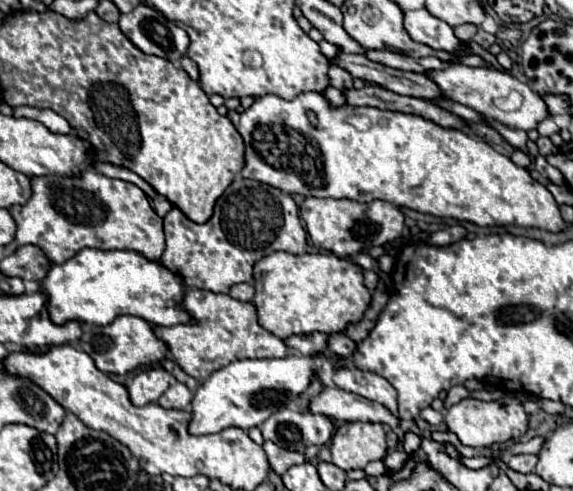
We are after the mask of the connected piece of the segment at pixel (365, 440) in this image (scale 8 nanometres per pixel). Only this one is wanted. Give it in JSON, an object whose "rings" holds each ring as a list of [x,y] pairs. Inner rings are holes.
{"rings":[[[345,422],[331,440],[333,464],[343,470],[365,468],[371,460],[381,460],[387,452],[381,424]]]}

